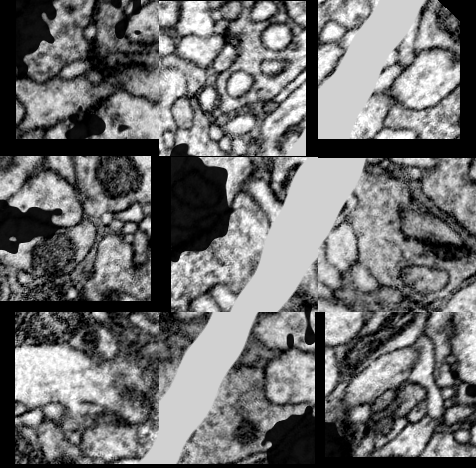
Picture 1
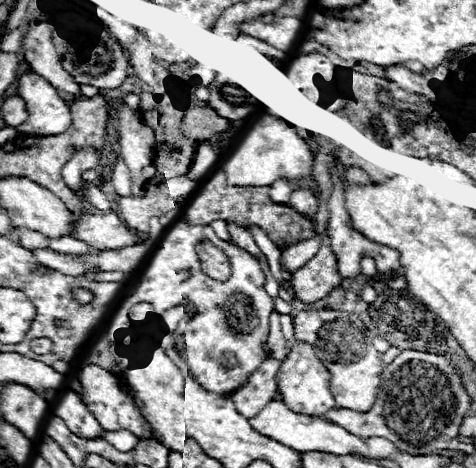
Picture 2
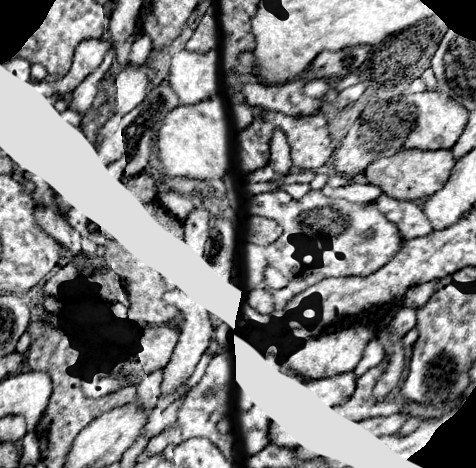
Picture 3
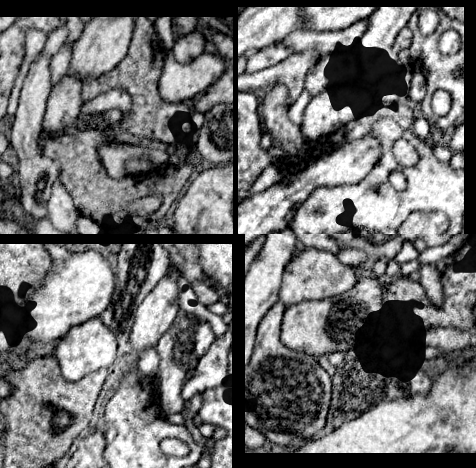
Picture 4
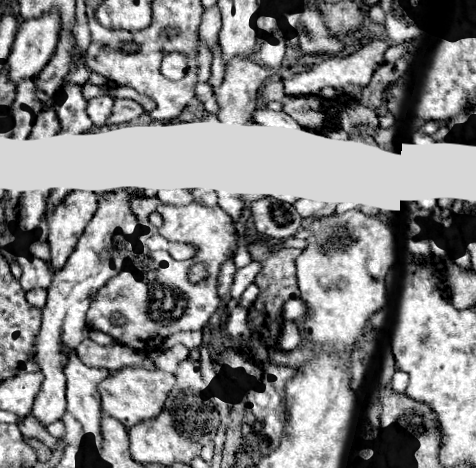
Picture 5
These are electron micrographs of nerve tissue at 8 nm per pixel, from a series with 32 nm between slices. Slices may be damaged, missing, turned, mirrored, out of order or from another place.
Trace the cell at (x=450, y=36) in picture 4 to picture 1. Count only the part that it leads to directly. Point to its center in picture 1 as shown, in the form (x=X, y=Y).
(x=276, y=38)

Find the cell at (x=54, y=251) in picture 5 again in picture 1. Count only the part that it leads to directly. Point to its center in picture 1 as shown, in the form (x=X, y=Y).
(x=153, y=22)

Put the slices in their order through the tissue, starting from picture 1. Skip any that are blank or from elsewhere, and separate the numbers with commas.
1, 4, 3, 2, 5

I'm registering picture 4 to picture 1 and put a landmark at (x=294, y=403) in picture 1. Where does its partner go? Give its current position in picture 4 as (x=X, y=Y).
(x=91, y=373)

